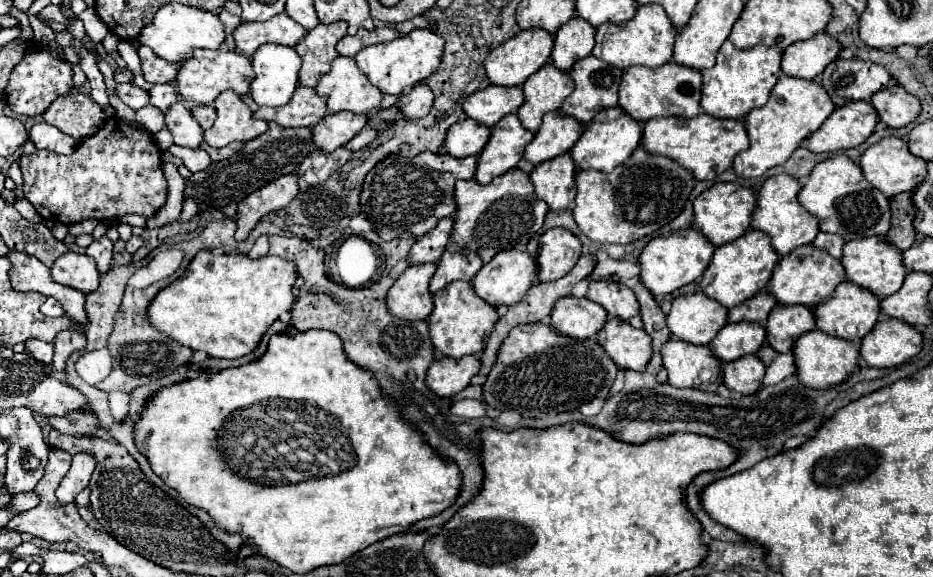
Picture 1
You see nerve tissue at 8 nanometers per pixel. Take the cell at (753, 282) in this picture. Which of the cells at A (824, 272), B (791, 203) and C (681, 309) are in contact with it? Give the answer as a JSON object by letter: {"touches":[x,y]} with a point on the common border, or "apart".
{"A":{"touches":[771,273]},"B":{"touches":[770,240]},"C":{"touches":[712,299]}}

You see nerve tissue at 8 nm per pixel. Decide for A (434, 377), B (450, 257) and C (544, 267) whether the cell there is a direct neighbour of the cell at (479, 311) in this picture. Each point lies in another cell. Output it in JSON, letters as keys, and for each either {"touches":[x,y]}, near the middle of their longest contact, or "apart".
{"A":{"touches":[458,358]},"B":{"touches":[450,283]},"C":"apart"}

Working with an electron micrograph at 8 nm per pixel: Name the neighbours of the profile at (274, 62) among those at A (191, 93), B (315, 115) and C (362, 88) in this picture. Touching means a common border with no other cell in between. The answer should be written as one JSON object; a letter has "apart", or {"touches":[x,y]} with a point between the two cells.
{"A":{"touches":[253,76]},"B":{"touches":[283,104]},"C":"apart"}

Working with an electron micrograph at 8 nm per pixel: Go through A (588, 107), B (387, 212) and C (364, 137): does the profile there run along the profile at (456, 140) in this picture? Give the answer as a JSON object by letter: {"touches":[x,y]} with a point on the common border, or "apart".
{"A":"apart","B":{"touches":[457,157]},"C":"apart"}

